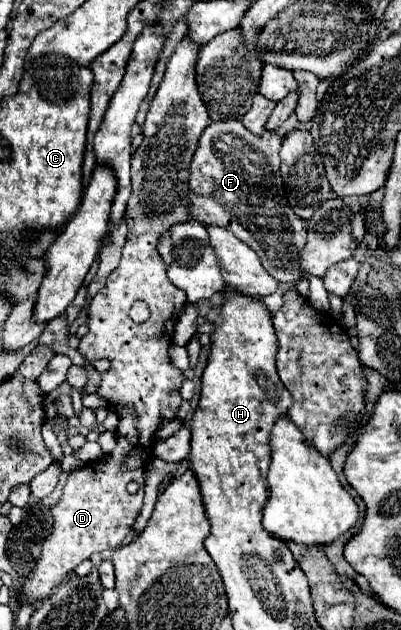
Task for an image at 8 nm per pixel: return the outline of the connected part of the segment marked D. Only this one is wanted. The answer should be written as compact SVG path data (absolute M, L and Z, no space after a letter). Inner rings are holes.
M184 37L180 39L180 43L176 45L174 53L170 55L168 63L166 63L166 75L150 103L148 115L146 115L146 123L144 123L144 141L142 145L134 151L132 155L132 195L126 207L126 221L128 221L128 237L126 237L126 245L122 249L122 259L118 263L118 267L108 275L106 285L98 291L98 295L94 295L94 299L90 301L90 315L88 315L88 325L90 331L80 339L80 347L78 351L88 359L88 361L96 361L96 359L108 359L112 363L110 371L106 371L102 375L102 383L98 389L98 395L108 399L108 407L112 411L118 413L120 417L120 425L118 425L118 445L116 449L104 459L104 461L94 461L88 463L76 471L72 471L68 475L68 483L64 487L64 495L60 499L60 503L56 507L50 509L52 517L54 517L54 529L52 535L42 543L42 557L38 559L38 565L34 569L34 573L30 575L28 581L22 583L22 595L26 599L26 603L36 605L36 601L42 601L50 595L50 591L56 589L56 585L74 571L74 567L78 563L82 563L84 559L90 559L92 553L102 553L108 549L116 549L124 537L130 533L140 509L142 509L142 499L144 499L144 473L146 473L146 465L152 459L152 435L158 429L160 419L164 417L166 421L174 419L182 397L178 393L184 375L182 371L178 371L176 367L170 365L168 359L168 349L172 345L172 331L174 325L178 321L178 315L182 313L186 299L184 293L174 287L168 277L166 277L166 267L160 259L160 255L156 253L156 245L158 239L164 231L168 231L172 225L182 223L182 221L190 221L188 217L188 167L192 161L192 155L196 151L198 145L198 137L202 135L202 131L208 127L210 117L208 111L200 99L198 93L198 85L196 85L196 57L200 53L200 45L192 45L192 41L184 41ZM134 301L146 301L150 307L150 319L146 323L134 323L128 315L130 307ZM130 481L136 481L140 485L136 495L130 495L126 491L126 485Z

